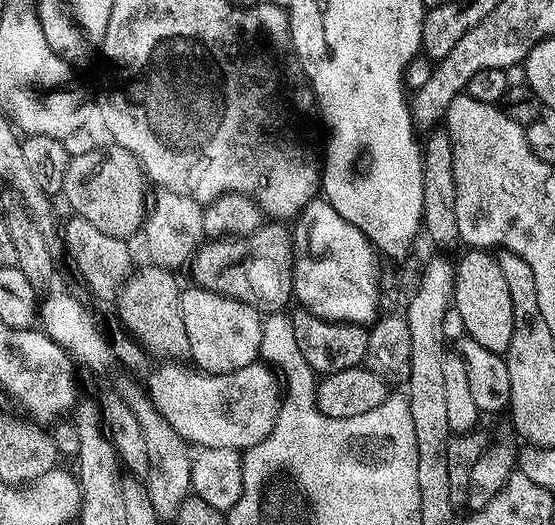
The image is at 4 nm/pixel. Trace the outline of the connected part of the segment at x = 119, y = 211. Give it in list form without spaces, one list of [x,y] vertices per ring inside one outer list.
[[[108,143],[105,149],[88,147],[82,155],[69,157],[62,197],[77,213],[75,216],[91,228],[111,237],[128,239],[131,233],[141,232],[150,201],[147,188],[140,160],[120,145]]]

